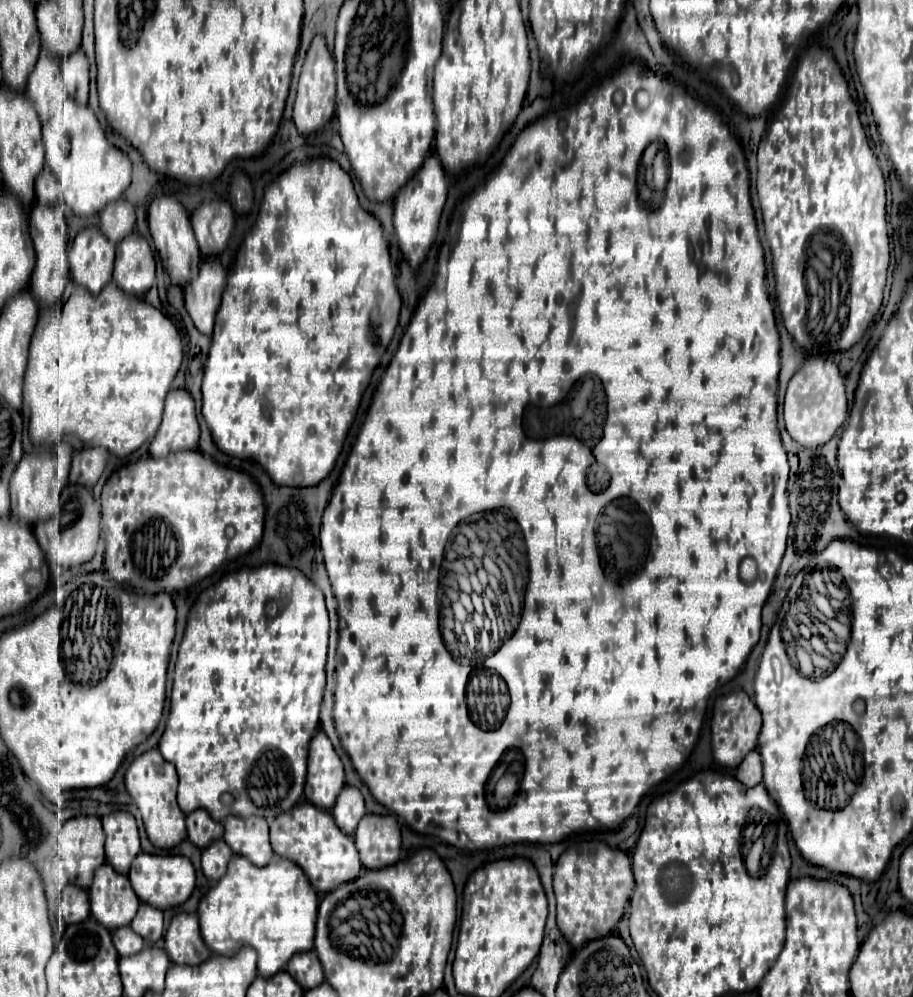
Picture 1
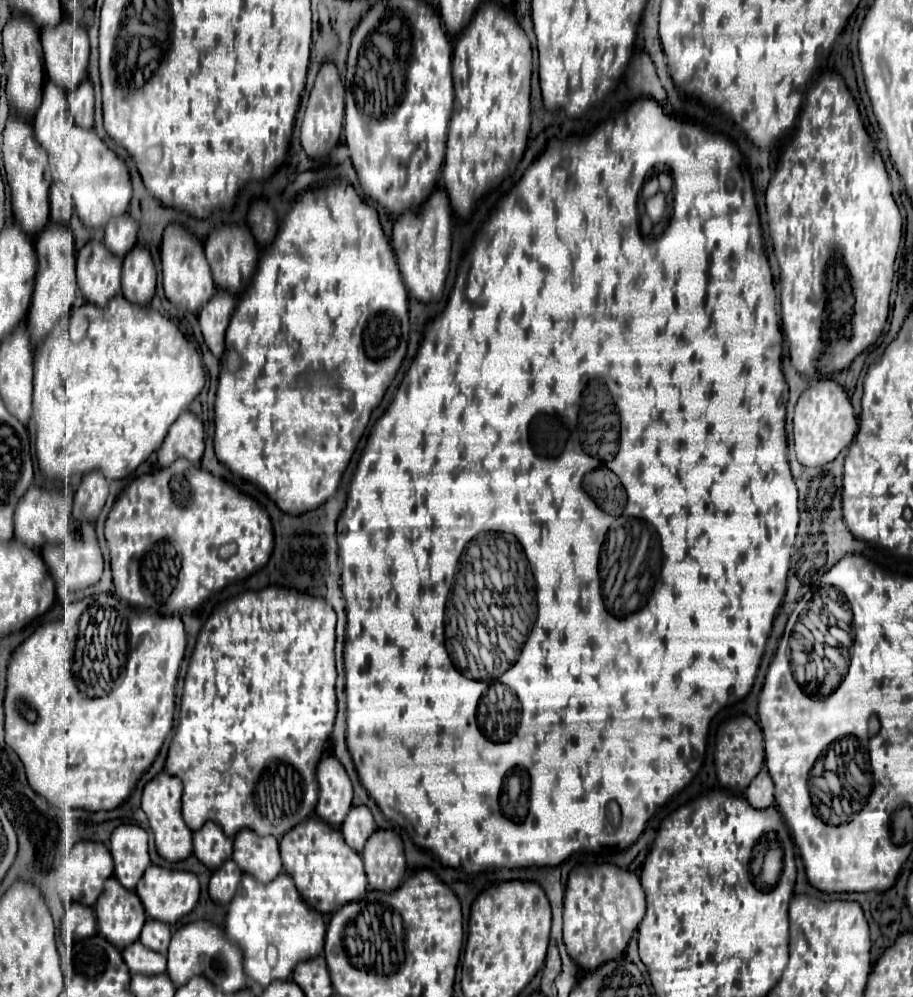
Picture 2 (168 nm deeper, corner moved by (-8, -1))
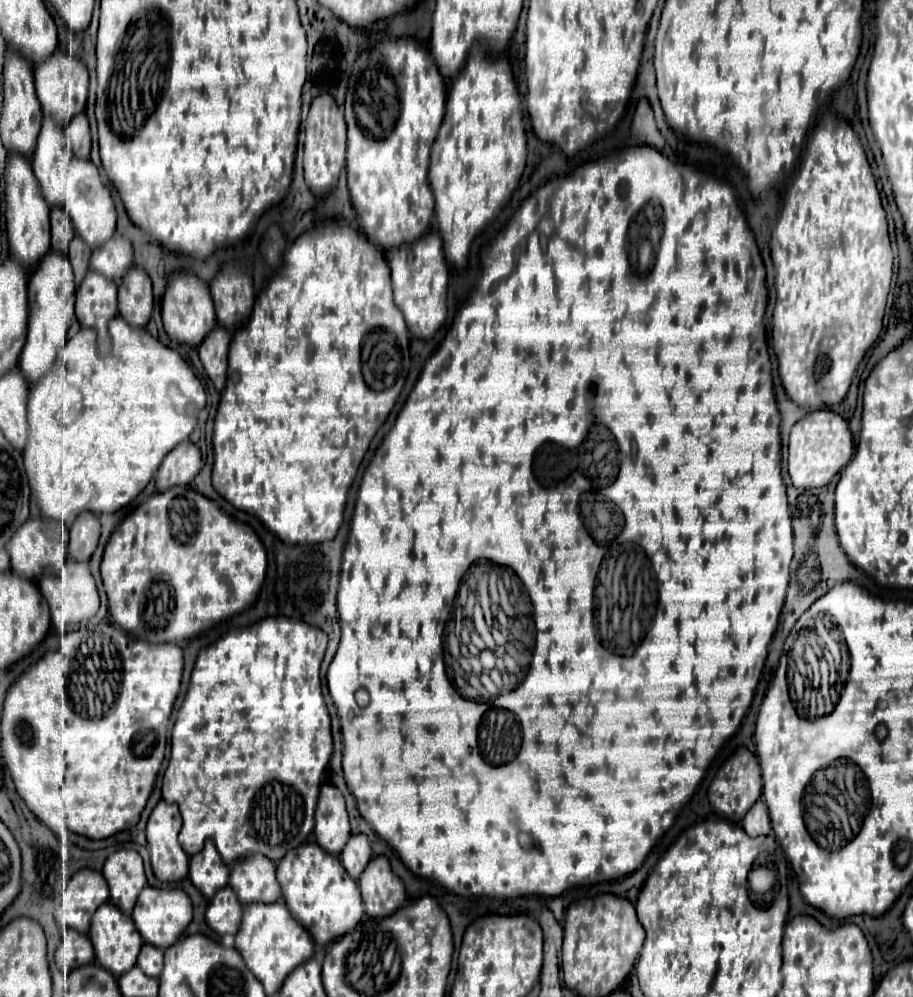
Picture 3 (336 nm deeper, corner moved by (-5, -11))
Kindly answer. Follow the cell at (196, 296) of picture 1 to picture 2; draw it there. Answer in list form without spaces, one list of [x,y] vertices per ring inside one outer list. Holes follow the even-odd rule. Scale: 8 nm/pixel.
[[[216,290],[216,294],[200,308],[198,320],[204,334],[204,340],[216,358],[224,352],[224,332],[228,326],[228,318],[236,306],[236,300],[226,290]]]

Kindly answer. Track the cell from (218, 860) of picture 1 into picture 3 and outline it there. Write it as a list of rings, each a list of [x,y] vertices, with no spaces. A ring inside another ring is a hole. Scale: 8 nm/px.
[[[227,886],[227,888],[221,888],[209,902],[209,908],[207,908],[207,924],[213,932],[217,932],[219,936],[235,936],[239,924],[241,924],[241,912],[243,912],[243,906],[241,902],[237,900],[235,892]]]

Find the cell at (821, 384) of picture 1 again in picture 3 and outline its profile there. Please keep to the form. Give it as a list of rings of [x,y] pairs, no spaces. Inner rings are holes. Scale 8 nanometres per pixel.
[[[811,412],[799,420],[789,438],[789,476],[795,488],[823,488],[833,476],[849,464],[853,456],[853,436],[847,428],[847,422],[831,412]]]

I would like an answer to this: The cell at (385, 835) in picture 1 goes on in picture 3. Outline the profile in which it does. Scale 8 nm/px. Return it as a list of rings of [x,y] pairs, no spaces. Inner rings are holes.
[[[377,856],[369,862],[369,868],[365,868],[365,872],[361,874],[359,888],[369,918],[391,916],[407,900],[405,886],[391,872],[385,856]]]

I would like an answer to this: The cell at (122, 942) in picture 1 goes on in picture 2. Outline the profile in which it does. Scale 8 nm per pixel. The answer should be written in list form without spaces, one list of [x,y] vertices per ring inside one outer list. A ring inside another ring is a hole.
[[[140,940],[132,942],[122,950],[124,962],[132,974],[160,974],[166,970],[166,956],[154,950],[148,950]]]

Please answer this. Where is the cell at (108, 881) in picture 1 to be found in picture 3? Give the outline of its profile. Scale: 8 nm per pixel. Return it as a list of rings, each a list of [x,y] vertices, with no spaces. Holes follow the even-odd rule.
[[[109,902],[103,904],[103,906],[95,912],[95,916],[93,916],[93,920],[91,920],[91,930],[89,930],[87,936],[89,936],[89,938],[93,936],[93,938],[91,938],[91,944],[93,944],[93,948],[95,948],[95,958],[97,958],[97,962],[99,962],[107,972],[111,972],[115,978],[119,978],[121,974],[129,972],[129,970],[135,966],[137,954],[139,954],[139,950],[141,950],[141,946],[143,946],[141,934],[137,932],[137,928],[135,928],[131,916],[125,916],[119,908],[113,908],[113,904],[109,904]]]

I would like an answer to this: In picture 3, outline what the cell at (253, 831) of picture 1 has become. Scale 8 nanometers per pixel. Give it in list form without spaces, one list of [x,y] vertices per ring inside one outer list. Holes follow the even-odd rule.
[[[253,856],[245,864],[233,864],[229,886],[241,900],[241,904],[273,904],[281,900],[281,888],[275,878],[275,864],[265,856]]]

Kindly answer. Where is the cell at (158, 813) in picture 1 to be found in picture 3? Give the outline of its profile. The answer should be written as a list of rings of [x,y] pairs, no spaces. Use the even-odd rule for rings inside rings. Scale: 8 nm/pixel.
[[[161,800],[147,822],[147,842],[151,852],[153,874],[161,882],[179,882],[187,876],[189,856],[177,842],[181,814],[175,804]]]

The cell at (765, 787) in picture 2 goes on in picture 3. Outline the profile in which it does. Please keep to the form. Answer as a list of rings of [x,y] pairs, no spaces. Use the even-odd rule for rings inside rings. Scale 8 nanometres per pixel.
[[[757,800],[757,804],[747,812],[747,816],[741,822],[743,830],[749,836],[769,836],[771,834],[771,824],[769,824],[769,814],[765,812],[765,802]]]

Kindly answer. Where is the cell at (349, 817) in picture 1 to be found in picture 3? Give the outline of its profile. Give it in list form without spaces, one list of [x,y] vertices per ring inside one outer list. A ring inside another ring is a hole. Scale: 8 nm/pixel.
[[[357,834],[349,838],[349,844],[345,846],[345,852],[341,852],[339,860],[345,868],[345,872],[357,882],[361,872],[365,870],[365,866],[369,864],[369,860],[373,858],[371,854],[371,846],[365,834]]]

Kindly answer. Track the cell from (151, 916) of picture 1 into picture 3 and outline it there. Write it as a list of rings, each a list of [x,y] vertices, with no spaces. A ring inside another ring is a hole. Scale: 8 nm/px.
[[[145,944],[141,948],[141,956],[137,958],[137,966],[151,978],[157,978],[163,968],[163,952],[161,948],[153,948],[151,944]]]

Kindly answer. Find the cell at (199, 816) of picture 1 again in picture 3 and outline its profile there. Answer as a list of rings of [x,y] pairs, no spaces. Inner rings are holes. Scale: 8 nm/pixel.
[[[207,840],[205,848],[191,858],[189,878],[207,900],[211,900],[217,890],[227,886],[229,868],[221,860],[221,856],[217,856],[217,848],[213,848],[211,840]]]

